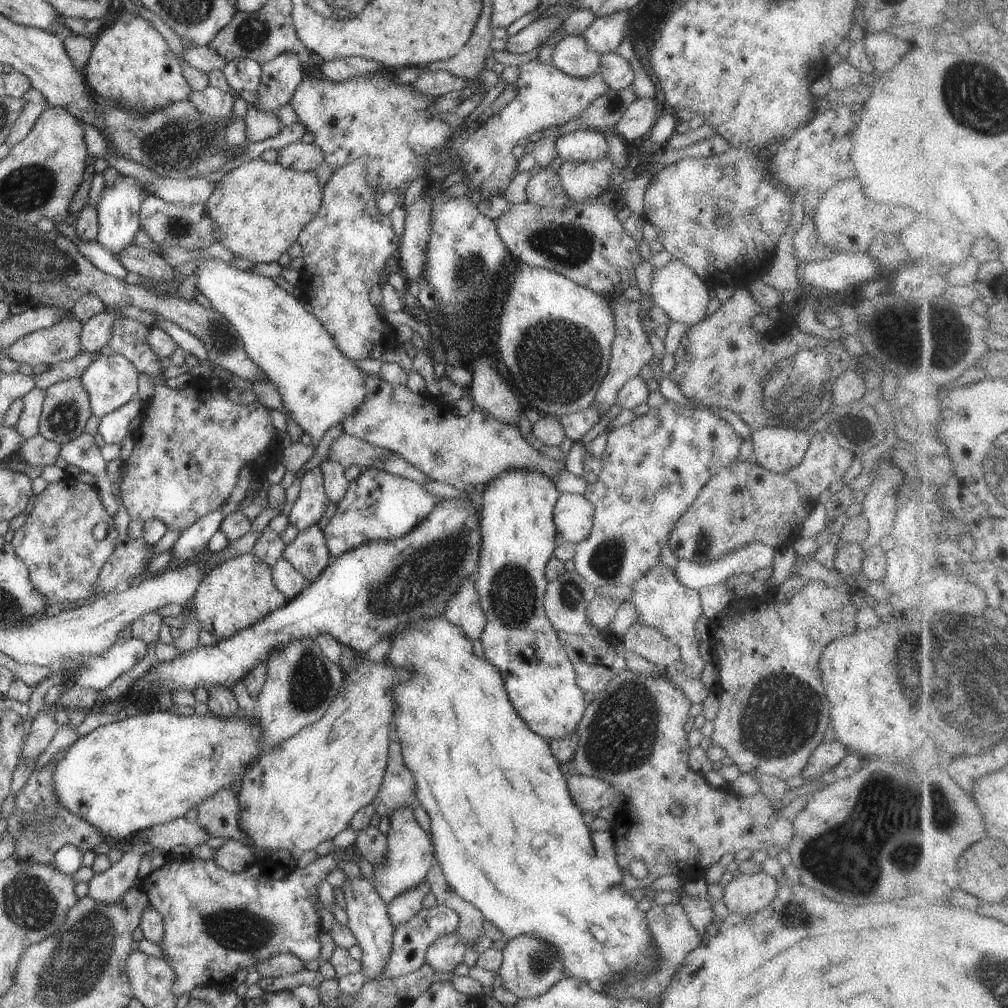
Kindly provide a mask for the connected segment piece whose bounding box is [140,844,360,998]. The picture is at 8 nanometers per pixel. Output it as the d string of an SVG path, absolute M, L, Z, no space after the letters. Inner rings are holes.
M356 844L346 848L337 847L328 855L319 856L306 868L295 865L286 867L268 856L258 859L239 873L222 868L214 859L202 860L191 856L186 860L174 860L169 854L164 865L142 878L140 888L148 895L149 904L152 904L163 918L164 936L160 940L159 948L176 974L172 992L181 998L182 994L190 992L196 986L225 987L234 981L240 970L252 969L275 954L296 956L303 960L304 964L310 960L318 960L321 950L320 936L323 932L320 924L322 916L314 906L318 902L318 884L326 880L330 872L341 870L342 861L358 865L358 853Z

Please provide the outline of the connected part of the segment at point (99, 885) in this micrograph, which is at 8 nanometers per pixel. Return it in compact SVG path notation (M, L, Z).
M133 841L132 848L122 855L121 860L112 863L108 870L95 873L88 879L88 896L104 904L112 904L120 900L120 897L124 896L124 893L134 885L140 860L148 850L150 850L148 842Z

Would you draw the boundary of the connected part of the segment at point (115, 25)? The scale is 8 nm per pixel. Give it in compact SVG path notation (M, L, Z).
M126 9L96 35L84 74L87 84L98 96L142 116L186 100L193 91L184 78L183 64L154 24Z

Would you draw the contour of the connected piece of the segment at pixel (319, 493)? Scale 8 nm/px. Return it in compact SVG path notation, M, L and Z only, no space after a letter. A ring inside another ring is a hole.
M315 467L308 470L302 476L300 480L300 491L295 501L291 501L286 511L289 524L296 526L298 532L302 532L304 528L310 528L314 524L320 522L320 518L324 516L326 509L328 508L329 500L326 496L324 488L324 477L320 467Z

